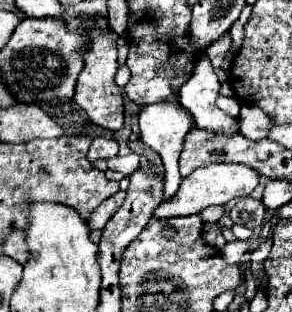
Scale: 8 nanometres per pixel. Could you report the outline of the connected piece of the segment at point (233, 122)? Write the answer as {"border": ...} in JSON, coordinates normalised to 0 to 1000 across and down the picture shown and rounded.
{"border":[[[709,176],[682,196],[682,234],[661,240],[627,279],[620,279],[620,337],[661,369],[682,413],[723,420],[736,433],[812,433],[818,426],[818,388],[777,362],[764,362],[743,343],[743,304],[750,304],[750,253],[709,189]]]}

